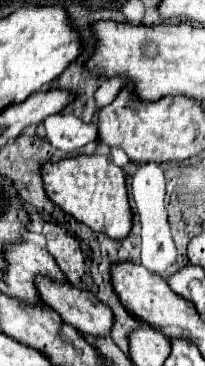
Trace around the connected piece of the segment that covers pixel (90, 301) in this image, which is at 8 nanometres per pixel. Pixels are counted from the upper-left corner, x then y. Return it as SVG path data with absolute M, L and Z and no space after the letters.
M37 276L37 290L45 304L49 304L63 322L75 326L83 334L91 334L95 338L109 336L115 316L107 304L97 300L91 292L67 284L51 282L51 278Z

